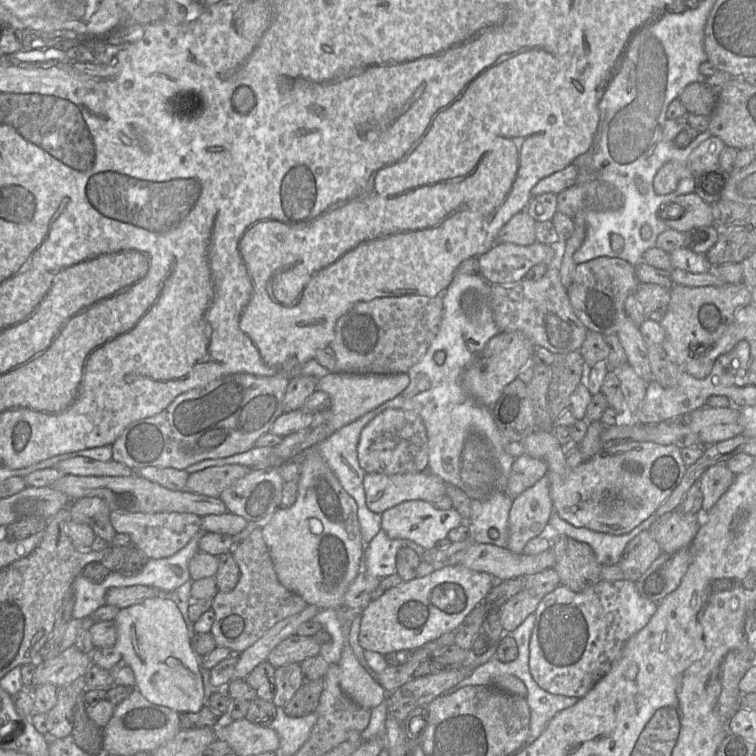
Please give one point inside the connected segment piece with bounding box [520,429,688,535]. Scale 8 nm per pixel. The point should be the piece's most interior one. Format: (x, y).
(623, 484)

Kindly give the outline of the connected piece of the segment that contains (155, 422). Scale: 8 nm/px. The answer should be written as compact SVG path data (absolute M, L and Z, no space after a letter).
M235 373L235 374L223 375L203 387L199 387L199 388L195 388L183 392L179 394L172 401L172 403L159 414L155 416L139 419L137 421L130 423L124 429L122 434L112 444L112 460L122 463L133 470L138 470L142 467L172 467L177 470L185 470L187 467L206 459L224 458L224 457L245 452L251 449L252 447L254 447L256 440L261 435L268 432L272 424L275 422L275 420L284 413L282 401L289 379L290 376L286 376L283 374L277 374L273 376L256 376L247 373Z

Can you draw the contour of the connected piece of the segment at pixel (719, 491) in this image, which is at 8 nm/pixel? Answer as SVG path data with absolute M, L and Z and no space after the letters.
M726 463L711 466L701 475L697 483L703 495L702 513L714 506L734 482L735 476Z

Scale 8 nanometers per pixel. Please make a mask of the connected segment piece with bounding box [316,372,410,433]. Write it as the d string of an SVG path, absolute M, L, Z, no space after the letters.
M329 372L316 382L316 389L327 393L331 400L328 426L334 433L342 427L356 421L364 414L377 408L384 402L395 398L409 384L407 373L398 374L353 374Z

